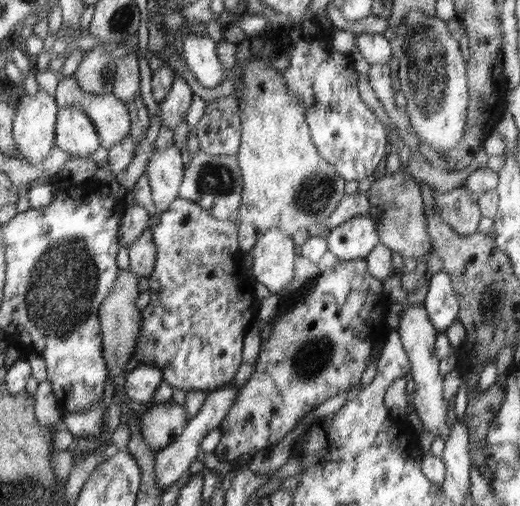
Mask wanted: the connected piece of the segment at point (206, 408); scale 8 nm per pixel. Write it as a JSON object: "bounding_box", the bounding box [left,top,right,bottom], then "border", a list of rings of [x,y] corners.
{"bounding_box":[155,383,241,487],"border":[[[230,383],[213,392],[208,392],[202,408],[195,417],[189,419],[189,423],[185,424],[185,428],[181,431],[181,434],[170,445],[167,445],[164,449],[157,450],[155,474],[158,477],[158,483],[162,487],[171,486],[176,481],[185,480],[189,476],[190,465],[192,465],[192,461],[200,453],[200,442],[208,435],[209,431],[219,427],[221,421],[225,418],[224,416],[228,414],[228,410],[234,406],[240,389],[241,387],[235,387],[233,383]]]}

